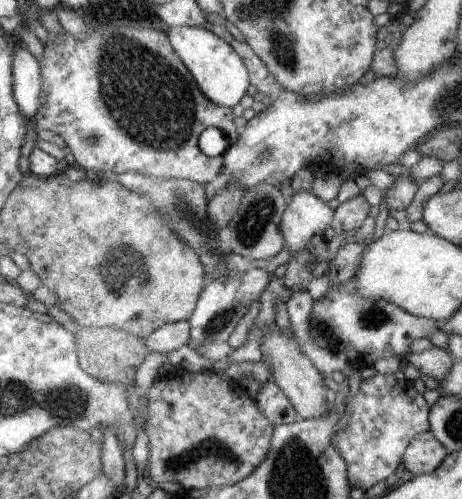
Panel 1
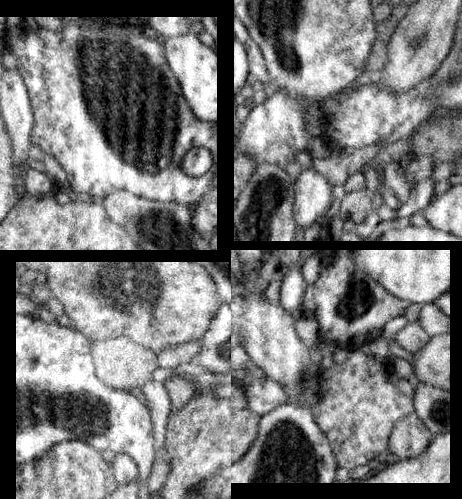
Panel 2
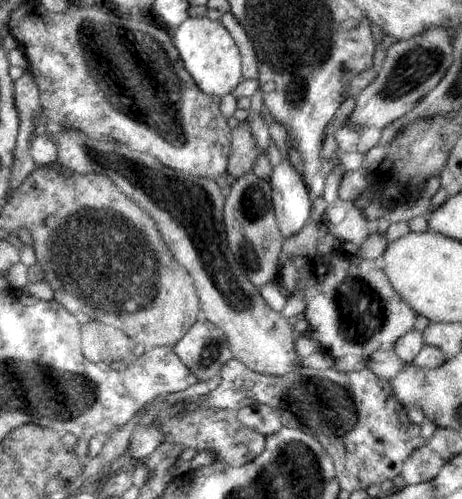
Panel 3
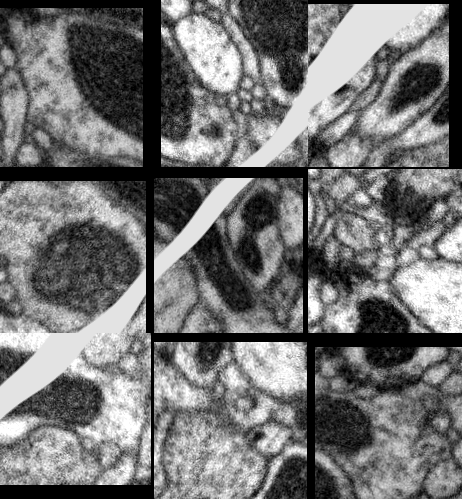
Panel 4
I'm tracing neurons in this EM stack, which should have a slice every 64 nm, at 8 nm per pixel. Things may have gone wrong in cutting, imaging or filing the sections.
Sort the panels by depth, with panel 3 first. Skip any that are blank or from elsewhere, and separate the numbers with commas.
3, 4, 2, 1

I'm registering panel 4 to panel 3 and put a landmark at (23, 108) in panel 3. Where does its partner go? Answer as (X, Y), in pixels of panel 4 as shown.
(8, 110)

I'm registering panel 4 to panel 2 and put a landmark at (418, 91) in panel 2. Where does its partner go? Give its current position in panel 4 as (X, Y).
(411, 125)

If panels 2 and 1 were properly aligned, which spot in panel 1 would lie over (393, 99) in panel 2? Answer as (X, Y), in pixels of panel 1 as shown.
(390, 108)

